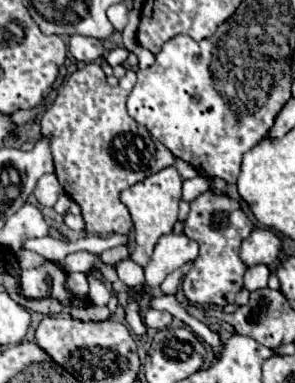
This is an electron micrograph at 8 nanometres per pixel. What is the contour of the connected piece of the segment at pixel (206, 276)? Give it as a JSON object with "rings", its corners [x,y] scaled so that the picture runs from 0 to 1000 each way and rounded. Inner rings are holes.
{"rings":[[[692,499],[644,530],[644,556],[631,567],[631,619],[678,640],[678,661],[651,702],[617,728],[617,760],[631,781],[658,796],[732,796],[759,802],[793,791],[807,760],[820,755],[820,723],[841,702],[814,676],[814,634],[861,603],[854,577],[820,551],[814,530],[766,504]]]}

